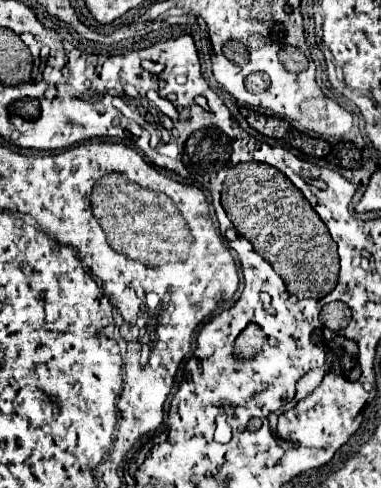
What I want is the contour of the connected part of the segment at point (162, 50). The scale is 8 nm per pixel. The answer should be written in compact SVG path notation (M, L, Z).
M185 34L185 36L179 36L179 38L173 38L173 40L167 40L167 42L159 42L159 44L155 44L153 48L149 48L149 60L153 60L153 62L161 62L161 64L165 64L165 70L163 70L163 80L171 80L171 82L177 82L175 86L171 86L171 88L175 88L175 90L171 90L171 94L193 94L193 98L197 95L201 95L202 89L201 82L206 82L201 76L201 68L199 68L199 58L197 58L197 48L195 48L195 42L193 42L193 38L189 36L189 34Z

